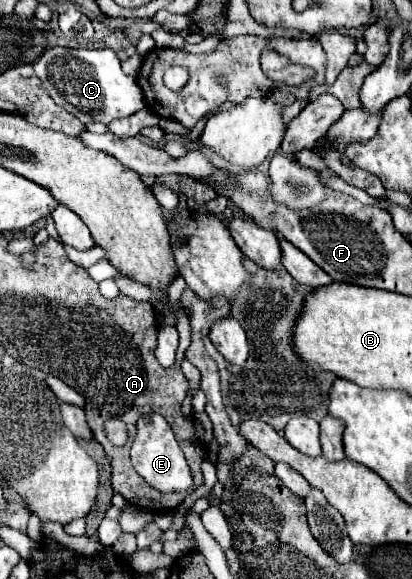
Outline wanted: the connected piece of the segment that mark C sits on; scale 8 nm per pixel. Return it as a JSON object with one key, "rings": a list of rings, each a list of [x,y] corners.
{"rings":[[[51,47],[33,63],[33,69],[47,95],[83,123],[101,121],[107,125],[111,119],[129,117],[145,107],[135,77],[121,71],[121,63],[111,49]]]}

